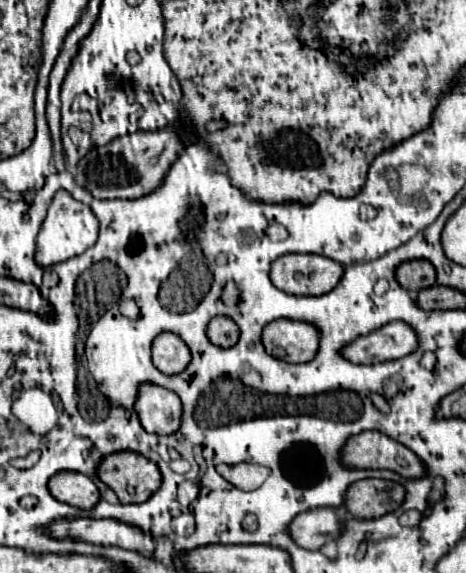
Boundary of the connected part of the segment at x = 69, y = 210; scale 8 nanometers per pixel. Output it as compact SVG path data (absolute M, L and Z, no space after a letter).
M58 190L50 208L48 208L48 216L40 228L38 234L38 252L36 252L36 262L44 268L64 262L72 256L82 254L84 250L88 250L90 246L94 246L96 238L98 238L98 218L94 216L94 212L90 210L90 206L74 200L66 190Z

